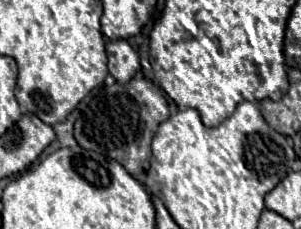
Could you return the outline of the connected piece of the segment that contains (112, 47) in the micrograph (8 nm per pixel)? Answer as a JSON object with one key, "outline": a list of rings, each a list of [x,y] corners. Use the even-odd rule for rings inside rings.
{"outline":[[[125,39],[107,43],[107,59],[109,59],[109,73],[119,83],[127,83],[141,69],[135,49]]]}

